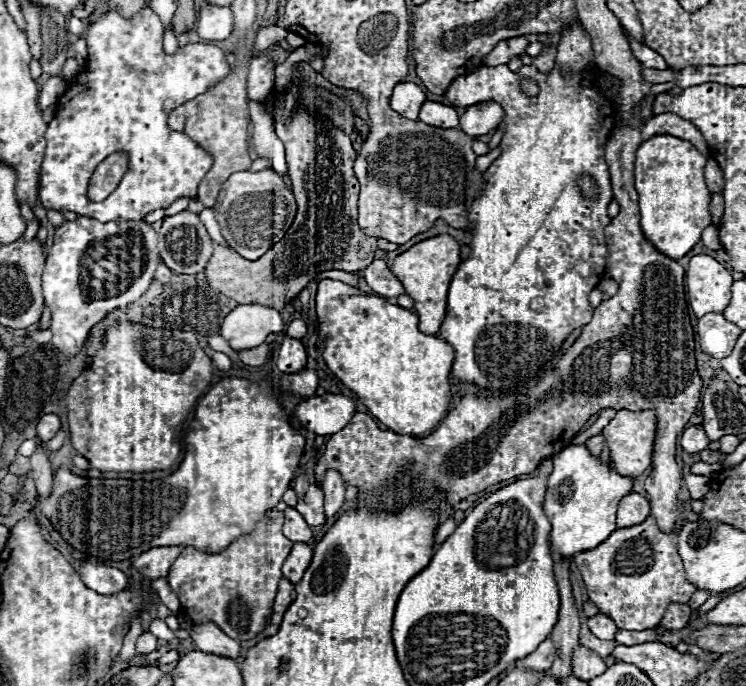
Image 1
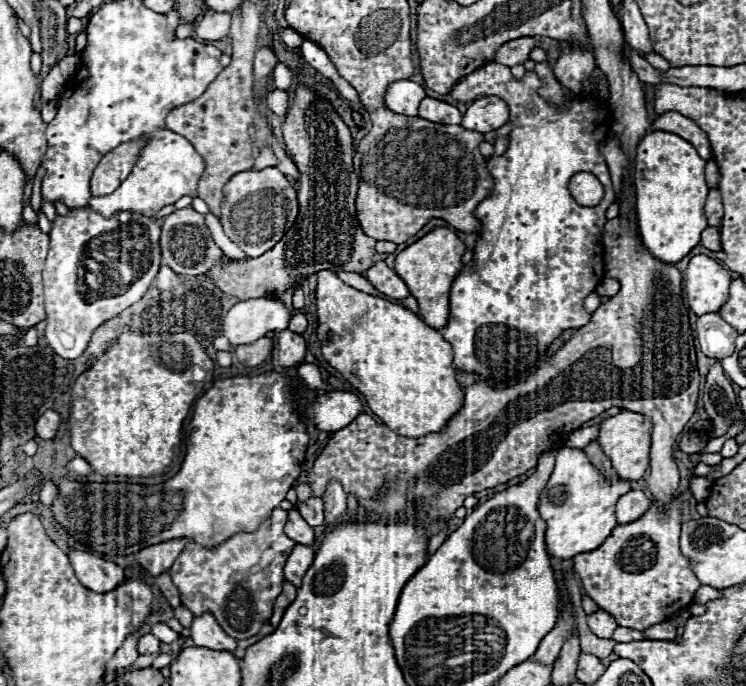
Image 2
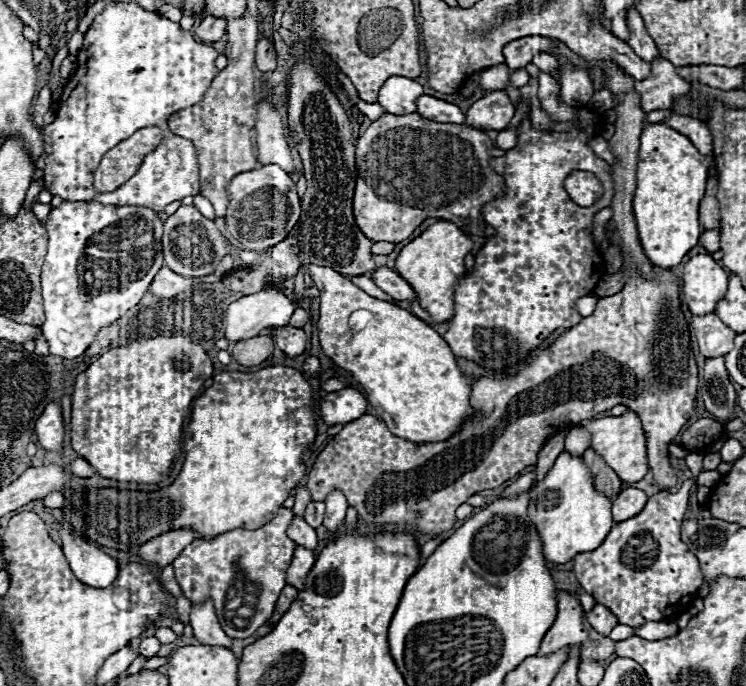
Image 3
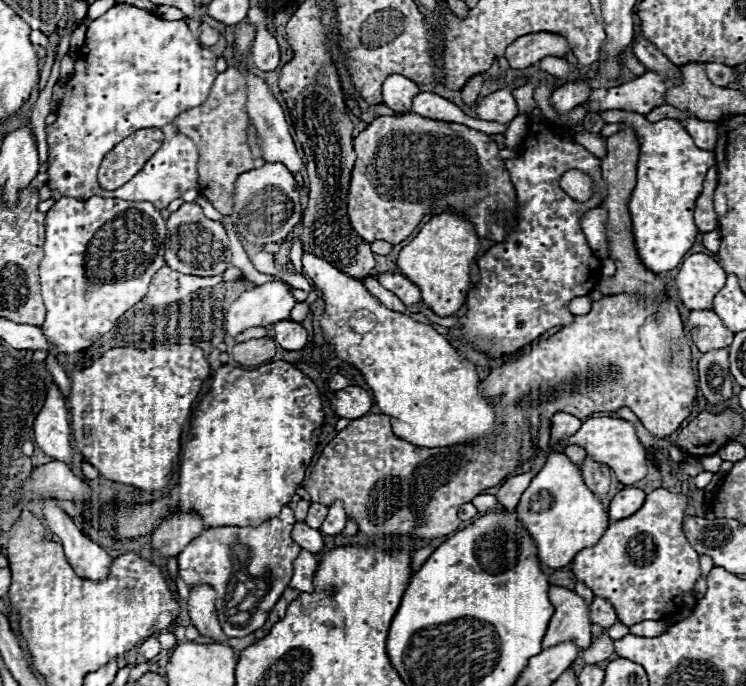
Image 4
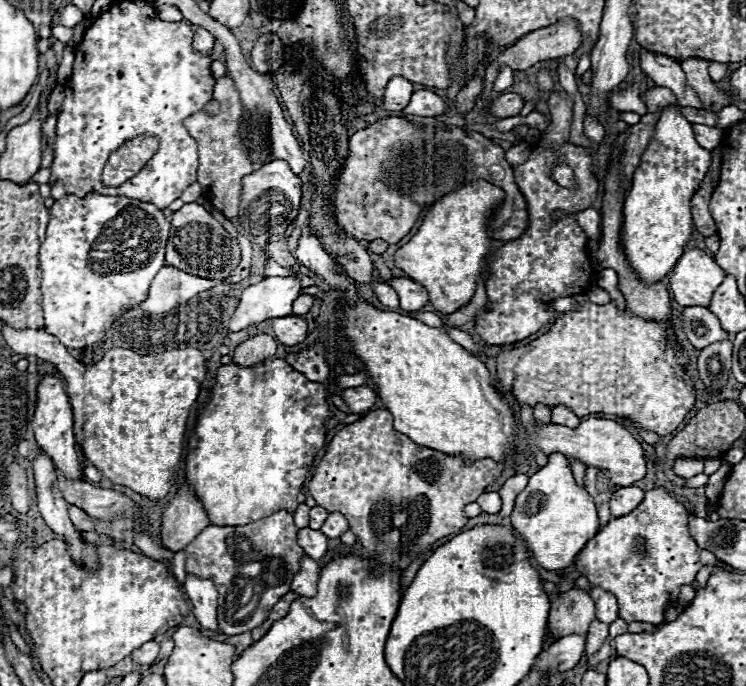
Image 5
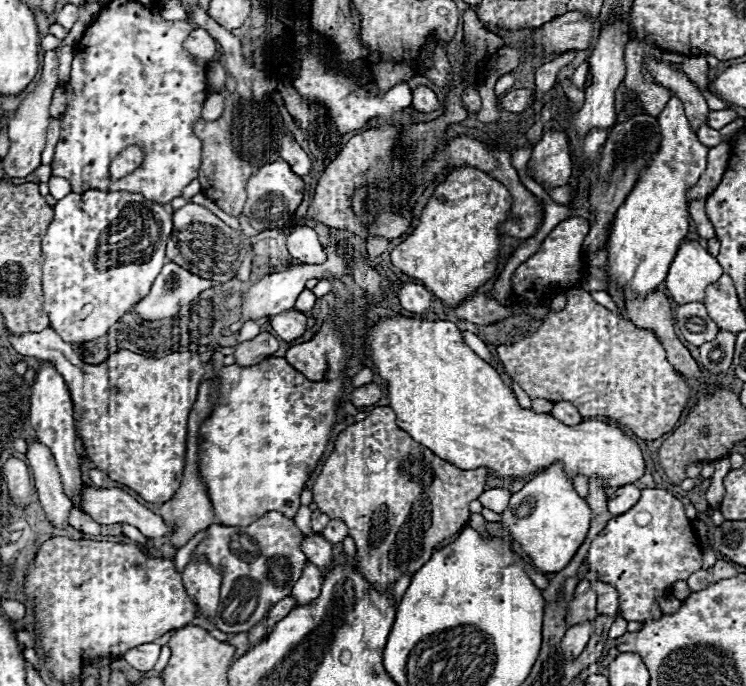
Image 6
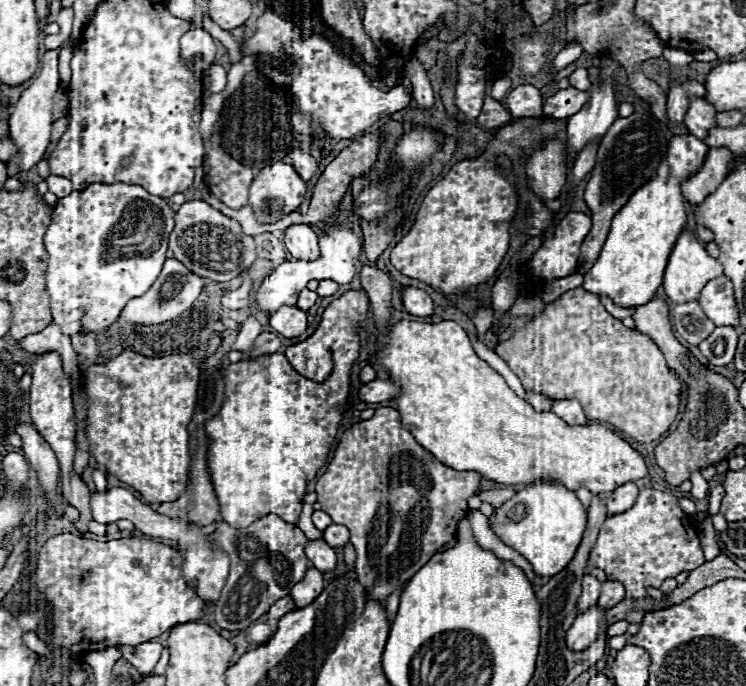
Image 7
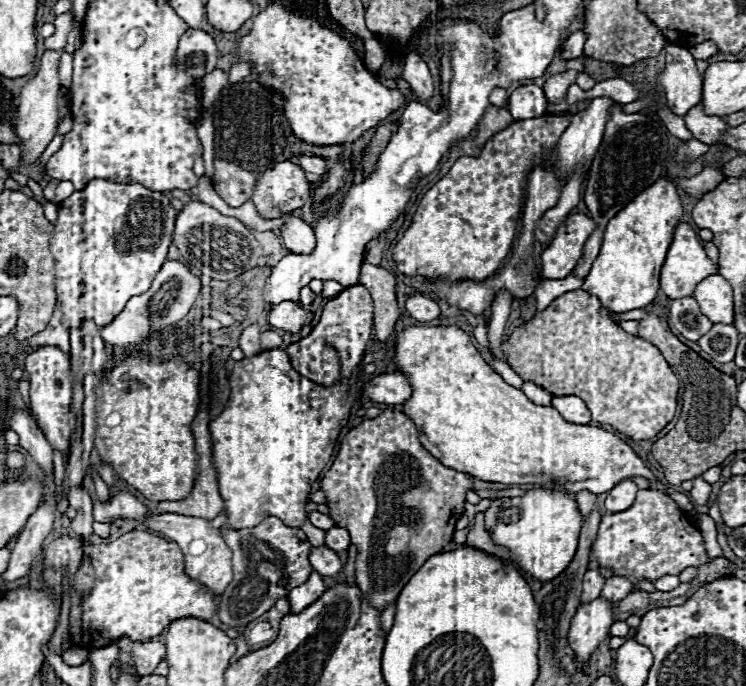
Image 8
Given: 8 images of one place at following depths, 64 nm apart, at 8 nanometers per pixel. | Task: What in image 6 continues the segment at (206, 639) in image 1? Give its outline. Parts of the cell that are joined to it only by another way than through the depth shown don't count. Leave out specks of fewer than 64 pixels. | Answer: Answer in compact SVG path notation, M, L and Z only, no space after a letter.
M194 560L194 562L188 562L188 566L184 568L182 580L184 580L186 592L194 598L198 612L204 618L212 620L218 606L218 594L220 594L220 582L222 582L220 572L214 570L204 560Z

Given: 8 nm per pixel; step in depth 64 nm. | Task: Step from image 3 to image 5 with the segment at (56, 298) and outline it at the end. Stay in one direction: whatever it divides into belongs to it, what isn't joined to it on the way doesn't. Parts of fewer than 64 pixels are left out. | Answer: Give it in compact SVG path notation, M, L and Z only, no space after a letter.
M96 192L84 198L74 194L58 198L50 208L46 240L40 246L44 330L54 334L70 350L102 340L124 312L138 306L148 296L152 278L160 266L164 266L164 246L168 232L170 222L166 220L164 212L150 202L140 202L126 196L104 196Z

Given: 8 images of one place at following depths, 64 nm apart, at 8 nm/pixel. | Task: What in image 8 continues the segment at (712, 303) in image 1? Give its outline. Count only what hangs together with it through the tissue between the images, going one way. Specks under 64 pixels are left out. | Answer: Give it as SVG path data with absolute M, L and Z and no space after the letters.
M680 222L676 232L674 232L674 240L670 244L666 262L662 266L662 274L660 274L660 288L666 292L668 298L686 298L694 294L694 288L698 282L702 282L704 278L718 274L718 266L706 256L702 242L696 238L696 232L690 228L690 224Z

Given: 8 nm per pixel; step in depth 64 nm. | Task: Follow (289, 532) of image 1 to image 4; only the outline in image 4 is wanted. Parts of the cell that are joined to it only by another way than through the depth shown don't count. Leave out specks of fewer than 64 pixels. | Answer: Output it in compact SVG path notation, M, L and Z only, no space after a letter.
M296 522L294 530L292 530L292 538L296 544L300 544L300 548L318 554L322 550L322 536L318 530L312 530L306 522Z

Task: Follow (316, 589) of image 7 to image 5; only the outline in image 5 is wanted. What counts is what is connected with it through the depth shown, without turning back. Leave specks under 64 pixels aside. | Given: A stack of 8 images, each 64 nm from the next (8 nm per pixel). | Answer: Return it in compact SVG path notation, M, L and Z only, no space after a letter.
M306 554L300 558L300 570L292 580L292 592L298 592L300 596L312 598L316 594L316 582L318 582L318 574L320 574L320 564L312 562L312 558L308 558Z

